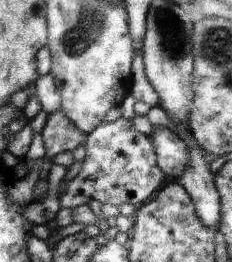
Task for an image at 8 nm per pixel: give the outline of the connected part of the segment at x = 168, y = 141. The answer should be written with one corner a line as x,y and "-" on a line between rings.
160,125
154,126
150,136
158,156
159,167
164,167
164,171
168,171
167,176
170,180
179,181
182,171
190,163
188,144
170,128

